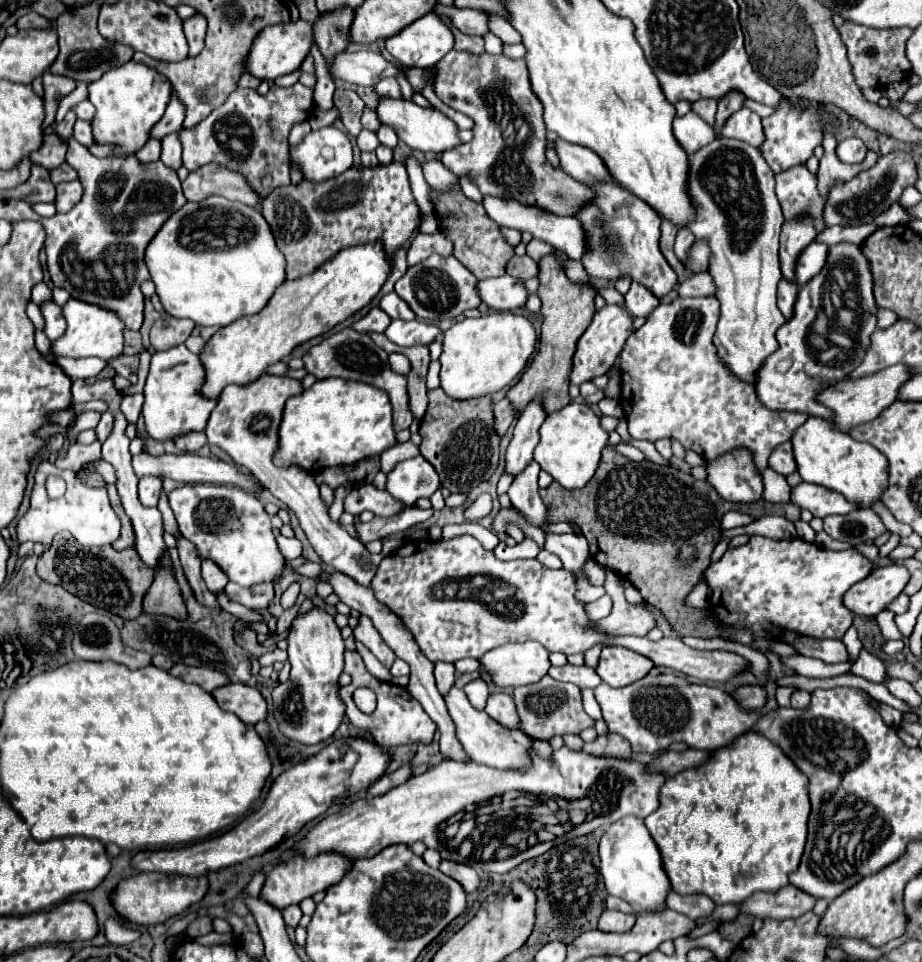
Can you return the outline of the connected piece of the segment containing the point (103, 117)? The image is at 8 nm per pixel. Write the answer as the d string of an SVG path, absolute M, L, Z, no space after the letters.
M127 62L127 66L119 66L103 74L103 78L89 84L89 100L97 108L91 126L95 128L95 142L97 144L117 144L115 156L135 154L147 140L153 124L165 114L167 104L171 102L171 82L151 70L145 64Z

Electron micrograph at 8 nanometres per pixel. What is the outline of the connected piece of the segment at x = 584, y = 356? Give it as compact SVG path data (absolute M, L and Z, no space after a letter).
M605 306L601 310L595 312L593 322L589 324L589 328L583 332L583 336L577 342L577 350L573 356L573 368L571 368L571 384L581 386L587 380L593 380L597 376L607 374L607 370L615 364L617 356L621 354L625 340L629 338L629 334L633 332L631 326L631 314L627 314L625 308L621 306Z

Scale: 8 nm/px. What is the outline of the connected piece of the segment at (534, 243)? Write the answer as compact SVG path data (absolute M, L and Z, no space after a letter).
M531 240L529 244L527 244L527 254L531 256L531 258L535 258L535 260L539 260L541 256L547 256L547 254L551 254L555 248L551 248L551 244L547 244L547 242L541 242L541 240Z

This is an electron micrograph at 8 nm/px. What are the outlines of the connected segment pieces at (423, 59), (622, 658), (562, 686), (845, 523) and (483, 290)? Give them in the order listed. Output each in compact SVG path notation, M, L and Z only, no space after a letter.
M433 12L385 40L387 52L403 66L427 68L453 50L451 28Z
M611 646L611 648L603 648L597 664L597 674L609 686L621 688L645 678L651 668L653 662L649 658L623 646Z
M549 674L543 676L537 684L515 688L513 702L519 716L519 730L533 740L551 740L553 736L581 734L581 730L595 726L595 720L589 718L583 710L579 686L557 682L549 678Z
M853 510L849 514L827 516L823 530L835 540L859 546L881 536L885 532L885 526L873 510Z
M509 274L479 282L479 294L491 310L517 310L523 308L529 298L525 284Z

